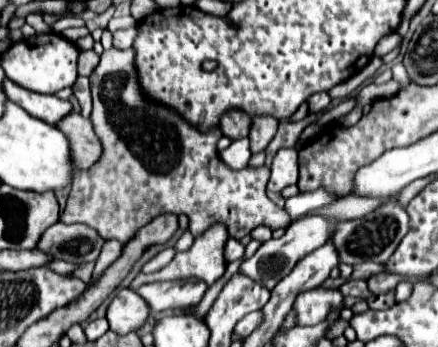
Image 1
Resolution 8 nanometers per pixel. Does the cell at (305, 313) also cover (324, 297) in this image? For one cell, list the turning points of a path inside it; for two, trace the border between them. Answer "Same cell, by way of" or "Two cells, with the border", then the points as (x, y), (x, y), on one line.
Same cell, by way of (305, 306)

